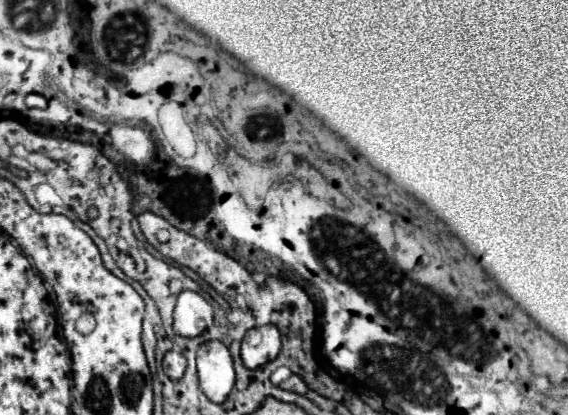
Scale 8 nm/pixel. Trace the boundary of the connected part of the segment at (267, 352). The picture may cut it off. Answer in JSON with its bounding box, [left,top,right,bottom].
[242,325,280,369]

